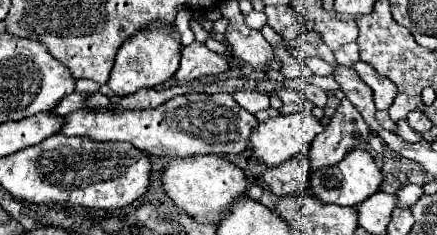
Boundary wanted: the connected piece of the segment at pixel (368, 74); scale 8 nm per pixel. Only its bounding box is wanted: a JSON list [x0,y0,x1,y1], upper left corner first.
[354,61,398,111]

